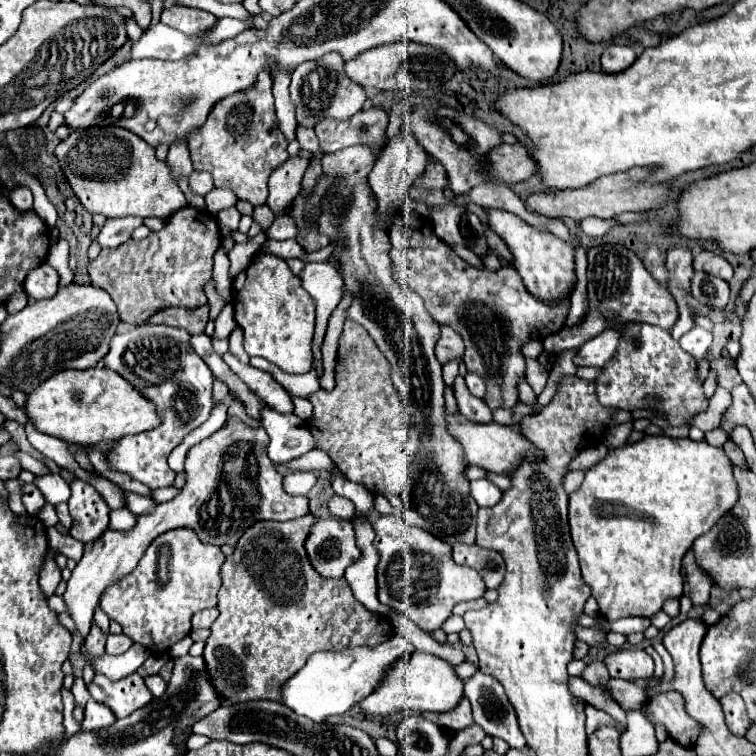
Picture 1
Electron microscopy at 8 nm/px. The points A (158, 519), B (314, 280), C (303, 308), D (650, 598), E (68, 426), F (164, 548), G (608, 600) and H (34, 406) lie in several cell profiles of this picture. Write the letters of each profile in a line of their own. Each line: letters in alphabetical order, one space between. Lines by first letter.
A
B
C
D G
E H
F

